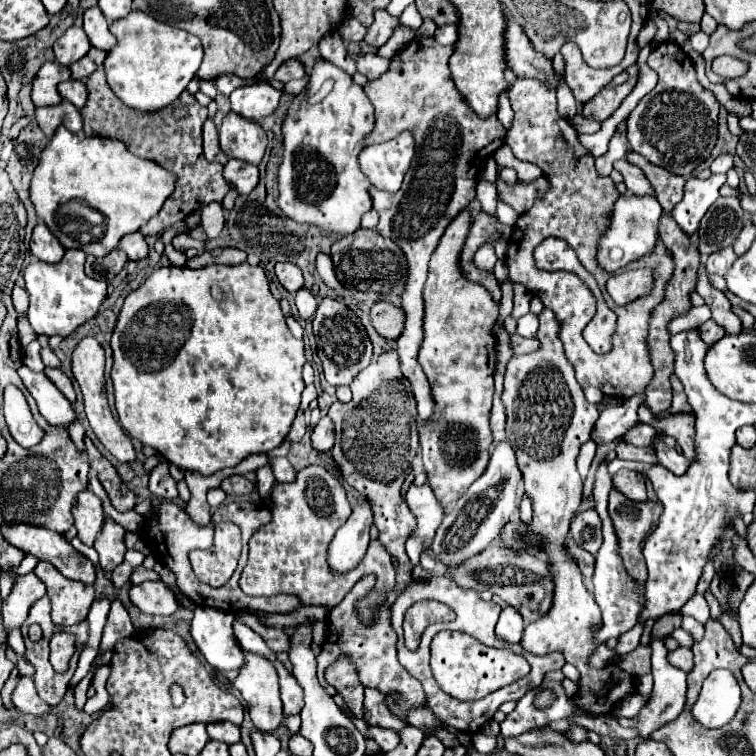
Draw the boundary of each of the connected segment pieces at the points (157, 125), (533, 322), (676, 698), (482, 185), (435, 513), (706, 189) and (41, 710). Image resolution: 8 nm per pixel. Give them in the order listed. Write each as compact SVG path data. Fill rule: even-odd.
M95 70L87 82L87 104L81 108L83 116L83 130L89 136L101 136L111 140L121 140L127 144L129 152L135 156L141 156L145 160L153 160L165 170L171 170L177 176L173 194L165 200L163 208L157 212L155 218L149 220L147 226L143 226L143 234L159 234L167 226L173 226L177 222L183 222L191 212L211 204L211 202L223 202L225 194L229 192L229 184L223 178L223 166L207 162L203 156L203 140L201 130L207 120L207 108L201 106L195 96L191 96L187 90L179 94L179 98L165 106L163 110L155 112L141 112L135 108L125 106L115 92L109 88L105 80L103 70Z
M531 312L517 320L517 334L523 336L523 338L535 338L537 328L539 328L539 320L537 320L537 316L531 314Z
M653 640L651 642L653 648L653 678L655 678L655 686L653 686L653 694L649 698L649 702L641 708L641 712L635 718L619 718L619 724L623 728L633 728L639 732L639 736L643 740L647 740L657 728L673 722L675 718L679 718L679 714L687 708L687 684L685 684L685 672L681 668L675 668L667 662L667 648L663 646L663 642Z
M479 178L477 182L477 202L481 204L481 208L489 214L495 212L495 204L497 204L497 196L495 196L495 188L493 188L493 182L487 182L485 178Z
M413 482L407 490L405 500L407 500L409 508L413 510L413 514L417 516L415 538L407 542L407 556L411 560L412 568L415 568L419 564L419 556L423 552L423 542L425 542L425 546L431 544L431 538L443 520L443 508L439 506L429 484Z
M715 174L709 180L689 178L683 200L673 208L673 218L689 236L697 233L707 208L719 198L719 186L725 184L725 174Z
M21 678L17 688L13 690L13 706L19 710L19 712L25 712L25 714L33 714L33 716L45 716L51 708L39 700L39 696L35 694L35 686L33 686L33 680L29 678Z

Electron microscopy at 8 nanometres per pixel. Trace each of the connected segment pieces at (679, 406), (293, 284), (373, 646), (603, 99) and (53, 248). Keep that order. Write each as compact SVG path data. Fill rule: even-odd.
M673 374L671 376L671 386L673 386L673 402L671 402L671 408L665 410L661 416L671 416L671 414L677 414L677 412L689 412L691 414L691 406L687 404L687 396L683 392L683 386L679 382L679 378Z
M279 262L275 266L275 274L277 274L277 280L283 284L283 288L287 292L291 292L291 294L297 292L303 286L301 270L295 264L291 264L291 262Z
M371 576L367 578L361 578L351 590L349 594L341 600L341 604L337 604L331 614L329 614L329 636L327 640L323 642L323 650L321 654L317 656L317 678L319 678L319 684L329 692L333 694L331 686L325 682L323 674L325 670L341 656L347 656L355 668L357 668L357 674L359 674L359 682L363 686L371 686L371 688L377 688L381 694L389 694L389 692L401 692L401 700L395 704L391 700L387 700L389 708L405 718L405 712L411 708L411 706L423 706L423 690L421 690L421 684L415 682L413 676L409 676L405 672L405 668L399 664L397 660L397 648L395 648L395 642L397 642L397 636L393 634L393 628L389 626L389 612L385 608L379 608L379 614L375 616L375 620L371 624L363 624L363 620L357 616L355 612L355 604L359 598L365 598L369 592L373 592L375 588L375 582Z
M633 64L627 70L627 82L617 84L617 86L607 84L595 98L591 98L585 104L585 114L591 116L591 118L597 118L597 120L609 118L609 114L613 114L613 110L617 110L619 104L631 94L635 82L637 82L637 66Z
M39 222L33 230L33 238L31 238L31 252L47 264L57 264L61 262L65 248L59 244L59 240L49 232L49 228Z

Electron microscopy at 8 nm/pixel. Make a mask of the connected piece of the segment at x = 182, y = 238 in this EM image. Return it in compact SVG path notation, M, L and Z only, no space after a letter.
M177 234L175 238L173 238L173 246L175 246L175 250L179 250L179 252L185 252L187 248L191 248L191 246L195 246L195 248L201 248L203 250L203 242L197 242L197 240L193 240L189 234Z

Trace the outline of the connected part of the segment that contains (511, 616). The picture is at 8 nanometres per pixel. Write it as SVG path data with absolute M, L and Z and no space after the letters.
M507 606L499 616L495 632L501 640L505 640L509 644L521 642L521 636L523 636L523 618L521 618L521 614L517 614L517 610Z

